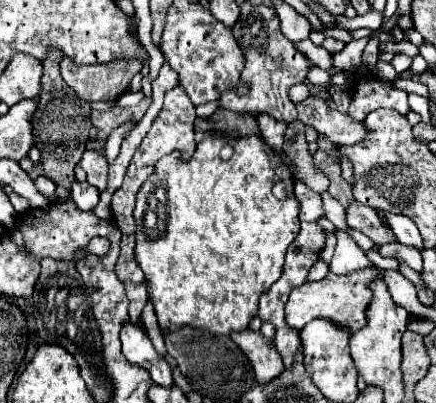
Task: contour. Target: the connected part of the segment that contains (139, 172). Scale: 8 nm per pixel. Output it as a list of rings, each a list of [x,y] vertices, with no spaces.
[[[178,85],[174,89],[170,89],[166,93],[166,99],[164,99],[164,107],[162,111],[158,113],[158,117],[154,119],[148,135],[142,139],[140,147],[136,149],[132,161],[130,161],[130,167],[126,171],[126,177],[124,177],[124,183],[122,187],[112,195],[112,217],[114,221],[118,223],[120,231],[122,231],[122,249],[120,249],[120,257],[118,257],[118,263],[116,263],[116,275],[122,283],[126,281],[132,281],[132,283],[142,283],[144,281],[144,273],[138,269],[138,263],[134,261],[134,203],[136,203],[136,193],[140,191],[142,183],[154,173],[154,165],[160,157],[164,157],[166,153],[174,153],[178,151],[182,155],[182,159],[190,159],[194,149],[196,149],[196,141],[194,141],[194,119],[196,119],[196,113],[194,113],[194,105],[190,101],[190,97],[186,95],[186,91]]]

